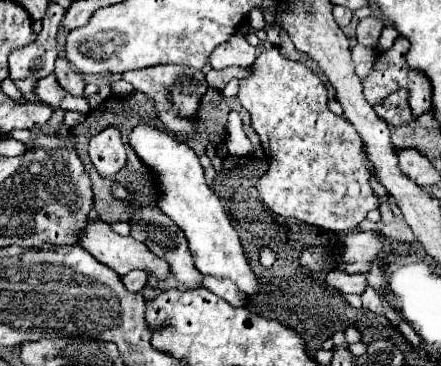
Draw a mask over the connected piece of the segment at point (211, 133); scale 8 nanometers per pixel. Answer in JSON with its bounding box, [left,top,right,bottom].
[200,89,260,153]

